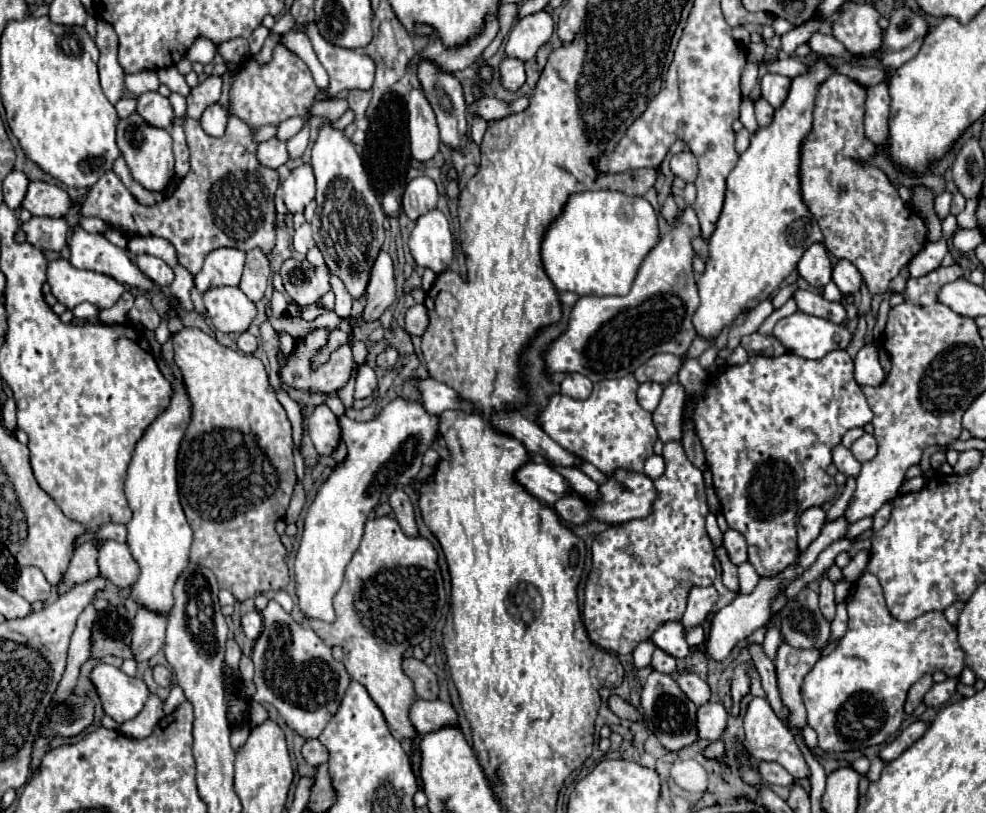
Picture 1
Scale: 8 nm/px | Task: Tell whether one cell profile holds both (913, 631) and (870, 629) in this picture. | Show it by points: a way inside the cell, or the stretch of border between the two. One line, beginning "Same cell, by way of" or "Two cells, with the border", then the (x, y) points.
Same cell, by way of (891, 640)

